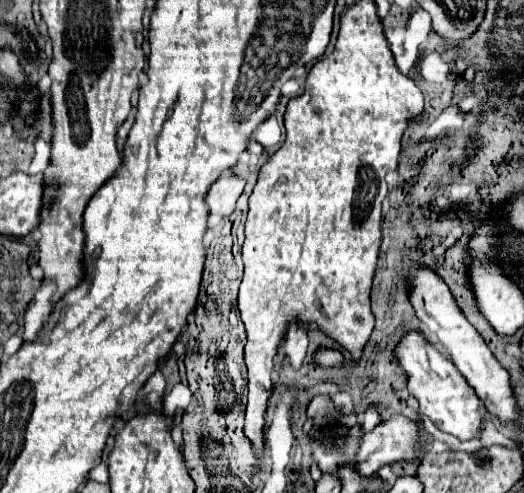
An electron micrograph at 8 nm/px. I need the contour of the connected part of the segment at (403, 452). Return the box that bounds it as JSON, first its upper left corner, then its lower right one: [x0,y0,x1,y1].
[355,415,417,477]

